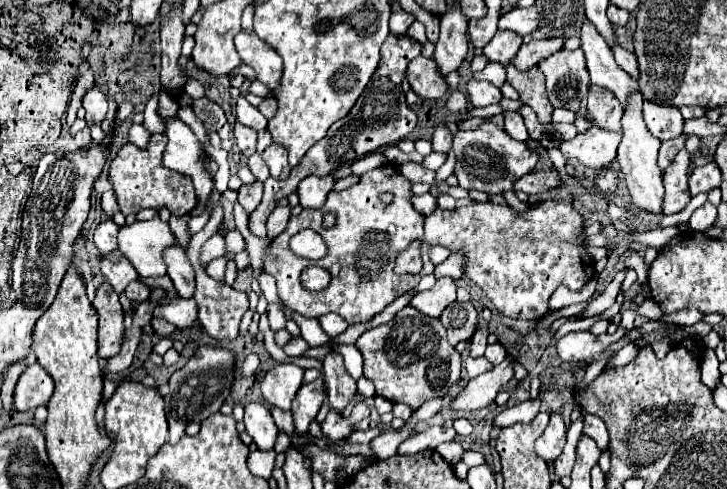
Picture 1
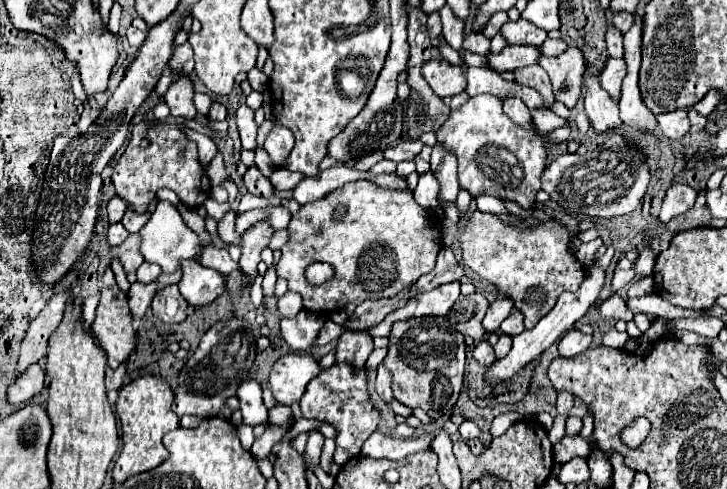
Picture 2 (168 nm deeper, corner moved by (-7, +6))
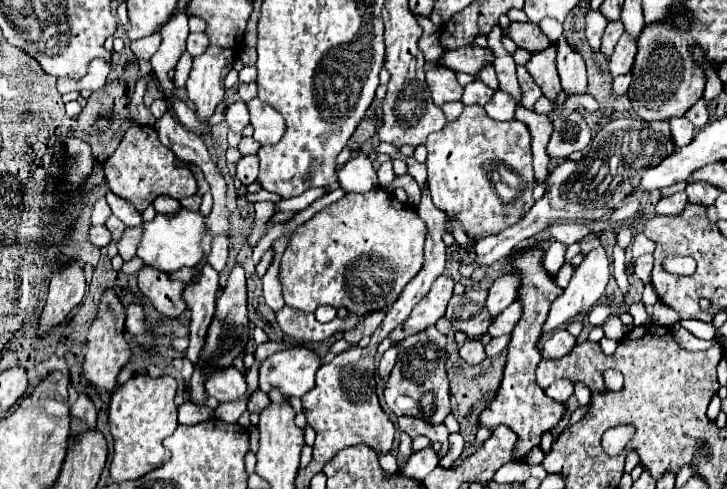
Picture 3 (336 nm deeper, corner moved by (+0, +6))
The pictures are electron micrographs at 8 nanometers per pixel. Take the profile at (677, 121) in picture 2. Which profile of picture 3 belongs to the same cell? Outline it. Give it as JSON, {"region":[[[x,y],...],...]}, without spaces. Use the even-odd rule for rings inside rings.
{"region":[[[673,117],[669,119],[669,125],[671,125],[671,133],[673,133],[673,141],[677,147],[683,147],[683,145],[689,145],[695,137],[695,127],[691,121],[687,121],[685,117]]]}

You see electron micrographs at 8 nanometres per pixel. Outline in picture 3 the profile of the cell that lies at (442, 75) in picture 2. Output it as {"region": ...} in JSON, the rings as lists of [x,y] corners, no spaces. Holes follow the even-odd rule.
{"region":[[[427,65],[425,67],[427,73],[427,85],[433,97],[435,105],[445,105],[449,101],[459,101],[463,87],[457,83],[455,73],[447,67],[437,67],[437,65]]]}

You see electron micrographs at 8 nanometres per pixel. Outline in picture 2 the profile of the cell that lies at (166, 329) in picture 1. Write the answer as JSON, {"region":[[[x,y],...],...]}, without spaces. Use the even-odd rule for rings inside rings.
{"region":[[[168,285],[160,293],[156,293],[152,301],[152,311],[162,323],[182,323],[186,319],[184,309],[188,301],[178,291],[178,285]]]}

